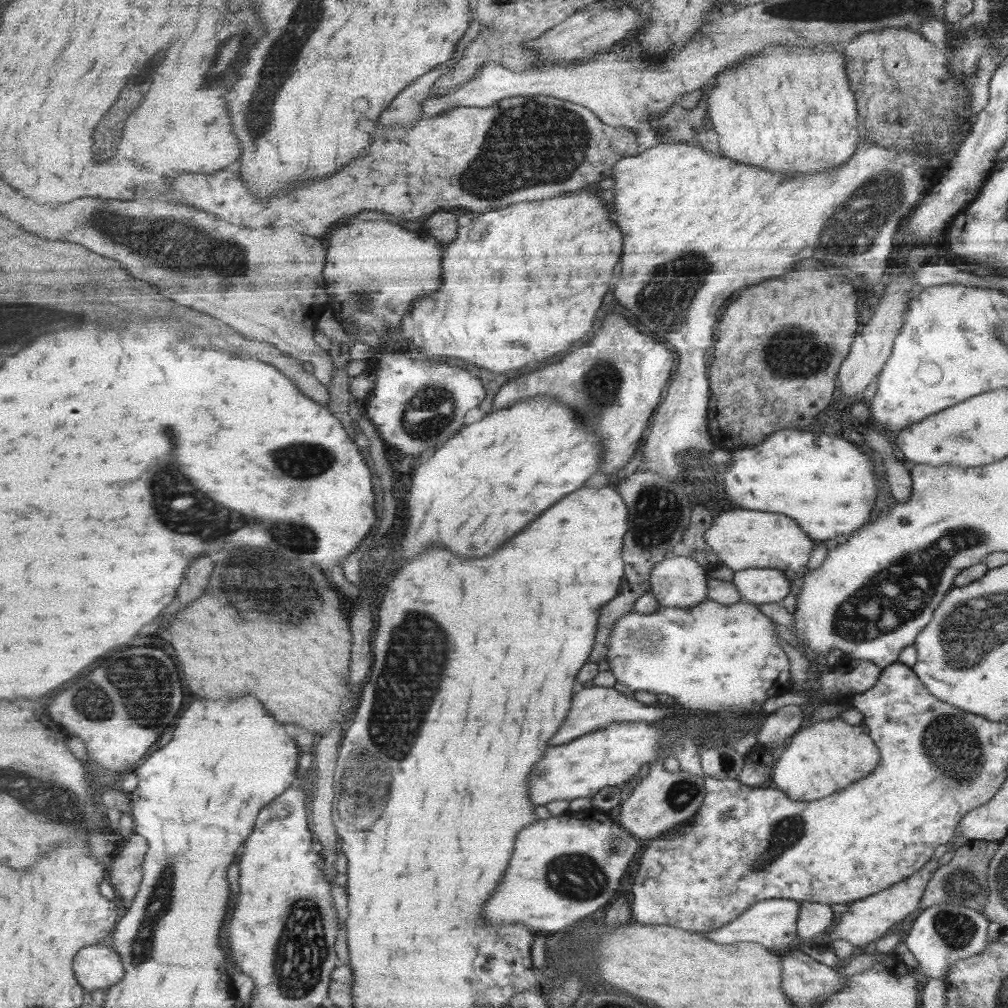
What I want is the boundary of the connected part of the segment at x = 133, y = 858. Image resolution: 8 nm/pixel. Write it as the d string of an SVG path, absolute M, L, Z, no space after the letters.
M133 832L115 857L108 879L125 901L132 902L140 891L147 852L149 841L142 834Z

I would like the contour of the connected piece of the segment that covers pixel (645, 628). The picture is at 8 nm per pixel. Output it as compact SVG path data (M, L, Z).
M708 599L693 608L660 605L655 614L635 610L616 622L603 666L613 673L617 682L632 692L647 690L655 695L668 694L678 706L711 712L755 711L767 698L787 692L792 687L789 661L785 652L777 646L775 636L777 633L773 630L771 619L759 611L758 605L743 600L727 606Z

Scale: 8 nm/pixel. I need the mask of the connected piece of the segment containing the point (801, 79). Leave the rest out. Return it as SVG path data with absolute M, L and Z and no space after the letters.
M823 45L823 47L815 47L801 49L801 47L771 47L769 49L760 50L757 54L752 54L749 58L744 58L738 62L734 68L726 68L724 72L720 72L714 78L714 82L707 92L707 116L706 124L711 127L717 136L718 154L725 158L731 158L735 162L741 164L751 164L751 166L759 166L765 168L767 172L781 172L781 174L812 174L812 172L823 172L824 170L833 170L836 166L847 162L855 152L856 144L859 141L856 131L858 124L856 118L856 102L854 94L849 90L847 77L844 71L844 57L841 53L841 47L833 45Z

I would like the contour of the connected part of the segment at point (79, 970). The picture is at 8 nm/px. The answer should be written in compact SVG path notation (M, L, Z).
M99 944L86 946L77 953L74 958L74 970L77 980L88 992L93 992L97 988L107 991L113 985L121 982L126 973L120 954L113 947L105 947Z

